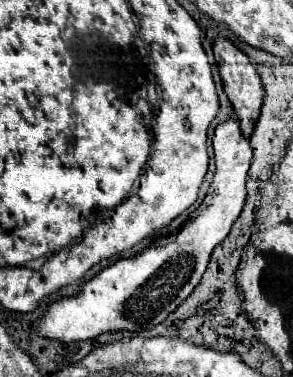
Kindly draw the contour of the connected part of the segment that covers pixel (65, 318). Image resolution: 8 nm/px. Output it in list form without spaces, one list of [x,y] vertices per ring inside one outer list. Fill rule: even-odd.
[[[236,115],[216,127],[214,155],[214,181],[202,205],[192,213],[190,221],[184,223],[184,227],[168,243],[152,245],[132,259],[120,259],[112,263],[94,279],[84,283],[80,295],[52,303],[46,309],[42,321],[34,325],[38,335],[72,343],[116,331],[142,333],[160,325],[182,301],[188,299],[208,267],[210,253],[226,239],[246,201],[246,175],[252,163],[252,147],[242,135]]]

